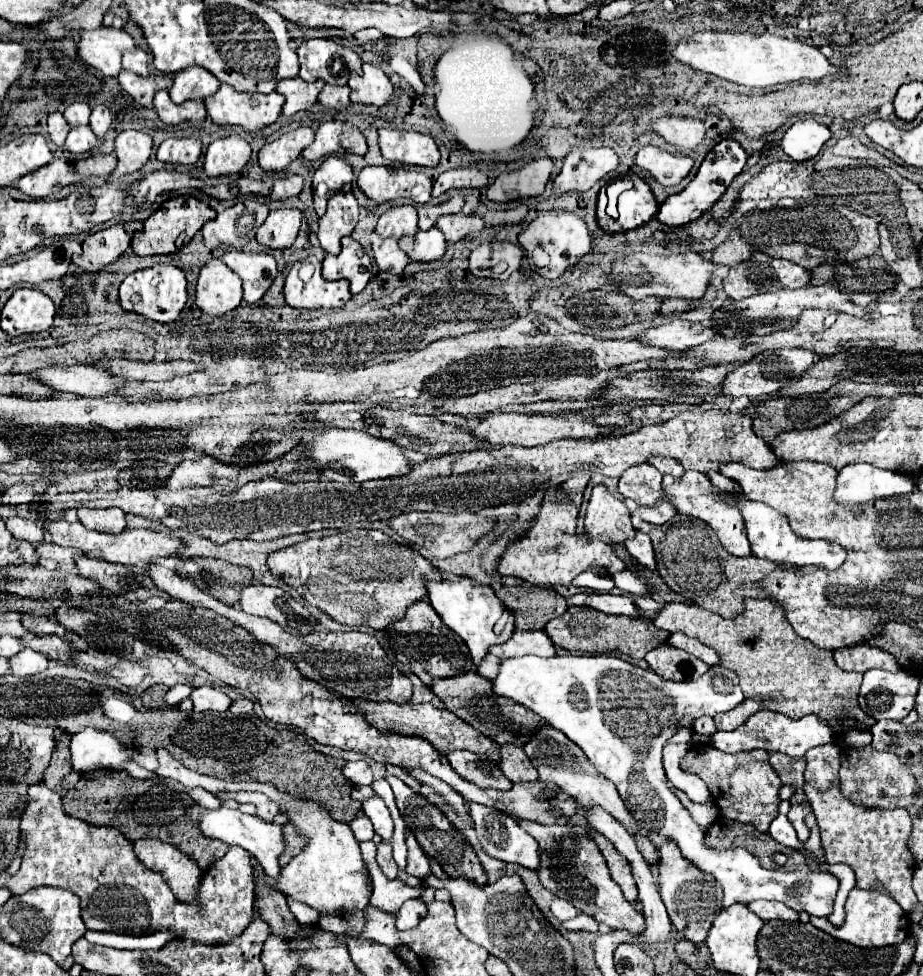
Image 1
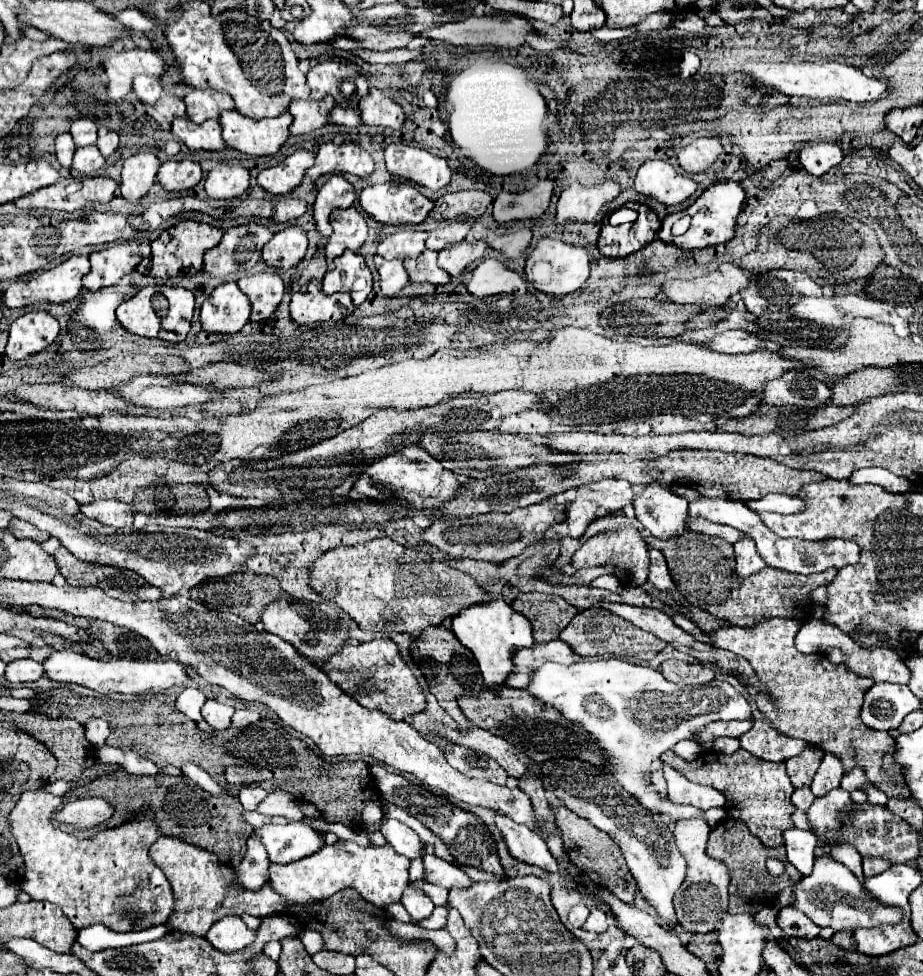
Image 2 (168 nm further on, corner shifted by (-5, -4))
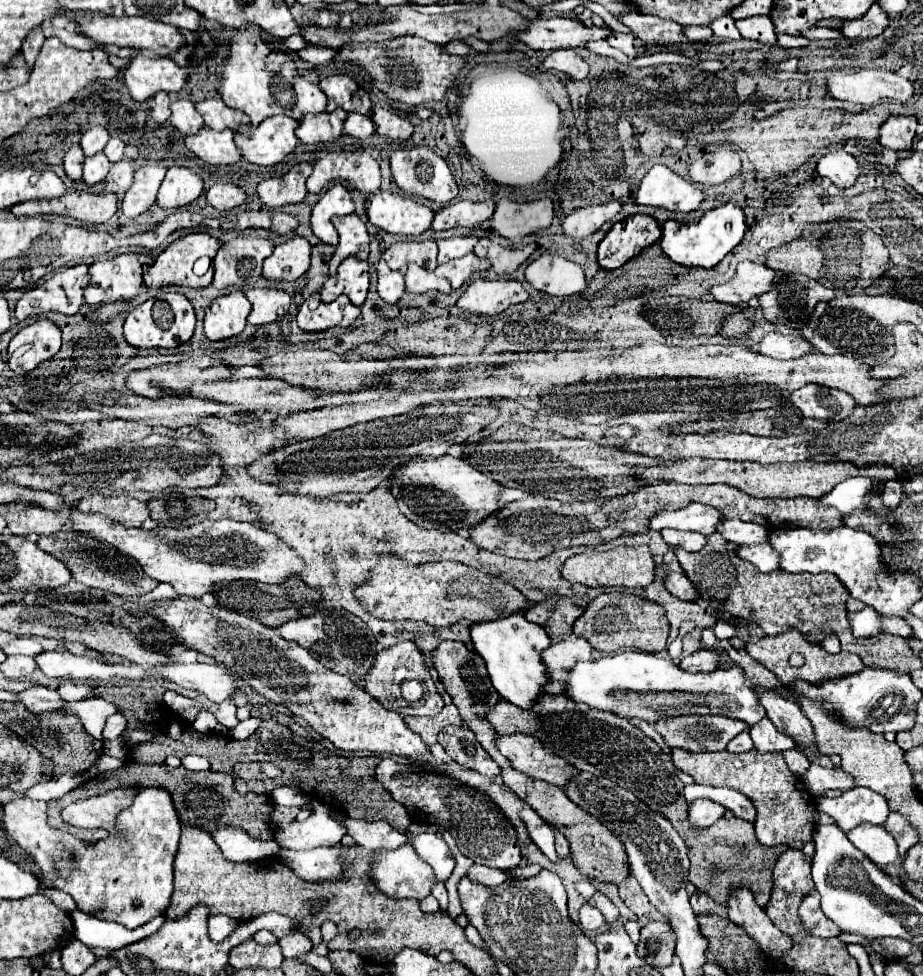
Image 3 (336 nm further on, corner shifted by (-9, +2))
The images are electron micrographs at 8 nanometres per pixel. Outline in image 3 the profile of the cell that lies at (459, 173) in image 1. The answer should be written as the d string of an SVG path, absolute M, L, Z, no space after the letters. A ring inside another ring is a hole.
M452 200L448 206L438 210L434 214L432 228L434 230L448 230L454 226L478 226L480 222L488 220L494 212L496 202L494 200L482 200L482 202L472 202L472 200Z

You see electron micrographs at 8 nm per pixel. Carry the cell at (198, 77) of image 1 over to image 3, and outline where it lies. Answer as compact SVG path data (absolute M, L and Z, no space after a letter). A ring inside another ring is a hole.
M206 98L196 102L194 106L202 114L204 124L212 130L238 130L240 124L248 124L248 116L242 110L226 106L220 98Z

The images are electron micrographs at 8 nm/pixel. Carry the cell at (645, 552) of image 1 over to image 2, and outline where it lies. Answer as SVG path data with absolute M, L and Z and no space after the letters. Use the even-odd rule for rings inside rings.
M650 550L650 576L648 576L648 582L652 582L658 590L668 590L668 592L676 590L676 584L670 578L666 560L664 560L660 550Z

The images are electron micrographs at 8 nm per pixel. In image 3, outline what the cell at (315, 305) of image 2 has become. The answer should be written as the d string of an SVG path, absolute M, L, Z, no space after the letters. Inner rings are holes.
M312 294L298 310L296 322L306 332L328 330L334 326L350 326L360 316L360 308L352 306L344 294L334 302L322 302L320 294Z

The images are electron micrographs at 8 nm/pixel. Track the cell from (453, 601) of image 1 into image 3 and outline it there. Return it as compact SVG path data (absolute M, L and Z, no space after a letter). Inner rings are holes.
M516 612L508 618L470 624L470 636L474 650L486 662L488 676L496 692L520 708L530 708L540 694L540 686L548 680L546 668L540 660L540 652L550 646L548 634L538 624L526 620L522 612Z

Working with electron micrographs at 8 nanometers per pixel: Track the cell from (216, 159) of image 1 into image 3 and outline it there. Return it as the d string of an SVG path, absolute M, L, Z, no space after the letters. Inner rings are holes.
M216 182L206 192L208 204L212 204L216 210L230 210L240 206L246 200L246 190L232 184L232 182Z

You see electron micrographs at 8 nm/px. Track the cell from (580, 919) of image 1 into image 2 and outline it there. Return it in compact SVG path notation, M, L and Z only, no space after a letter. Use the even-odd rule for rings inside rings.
M592 908L590 918L586 920L586 924L582 928L584 930L590 930L590 932L604 932L608 928L608 918L606 918L606 914L602 910Z

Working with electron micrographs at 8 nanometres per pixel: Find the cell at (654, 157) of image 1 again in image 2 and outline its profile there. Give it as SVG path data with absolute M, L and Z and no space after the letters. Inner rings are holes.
M648 160L636 174L634 190L666 206L674 206L696 192L696 182L690 176L678 174L668 162Z

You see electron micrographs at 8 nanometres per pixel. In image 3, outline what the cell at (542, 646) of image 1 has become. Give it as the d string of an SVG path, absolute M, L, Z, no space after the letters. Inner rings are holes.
M578 636L562 640L542 650L542 662L550 668L568 670L580 660L594 660L594 658L596 658L596 652L592 650L592 646L584 638L578 638Z

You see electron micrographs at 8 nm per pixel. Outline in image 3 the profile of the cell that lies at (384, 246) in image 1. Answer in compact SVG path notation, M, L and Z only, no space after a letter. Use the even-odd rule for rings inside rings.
M384 260L378 262L378 294L384 302L396 304L404 294L404 274L400 270L390 270Z

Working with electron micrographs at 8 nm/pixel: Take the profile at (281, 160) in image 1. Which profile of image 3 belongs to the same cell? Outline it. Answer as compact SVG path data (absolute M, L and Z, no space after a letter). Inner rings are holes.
M300 162L292 166L284 176L280 178L264 178L256 192L260 200L272 208L290 204L290 202L302 202L306 196L306 178L312 174L310 162Z

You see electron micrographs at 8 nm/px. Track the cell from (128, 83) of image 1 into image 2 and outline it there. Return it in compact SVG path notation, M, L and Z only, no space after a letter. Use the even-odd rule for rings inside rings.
M164 94L162 102L156 102L156 106L152 106L152 108L146 106L146 112L166 130L170 130L174 118L186 118L184 100L172 96L172 94Z

